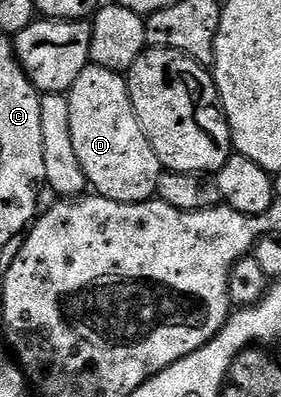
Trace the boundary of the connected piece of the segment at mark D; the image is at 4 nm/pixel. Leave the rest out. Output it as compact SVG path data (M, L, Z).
M90 64L82 76L74 80L67 95L70 104L70 136L74 140L74 152L78 152L78 164L82 164L82 172L86 172L88 177L89 187L99 197L119 202L147 202L155 199L162 167L150 140L142 132L142 124L138 124L125 75Z

